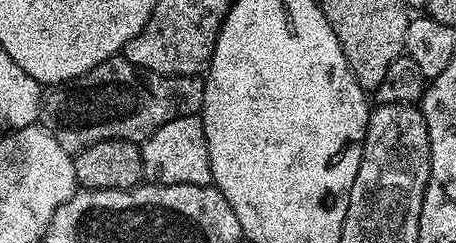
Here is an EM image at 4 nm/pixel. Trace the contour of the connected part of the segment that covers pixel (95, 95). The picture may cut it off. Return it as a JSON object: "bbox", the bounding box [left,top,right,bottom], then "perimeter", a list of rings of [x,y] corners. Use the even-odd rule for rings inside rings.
{"bbox":[40,57,204,153],"perimeter":[[[115,57],[96,65],[86,75],[70,79],[66,83],[51,86],[41,100],[40,123],[66,151],[77,153],[96,141],[123,139],[129,143],[141,144],[160,125],[176,121],[180,117],[198,115],[204,101],[204,83],[201,78],[189,75],[155,75],[152,71],[132,65],[124,57]]]}

